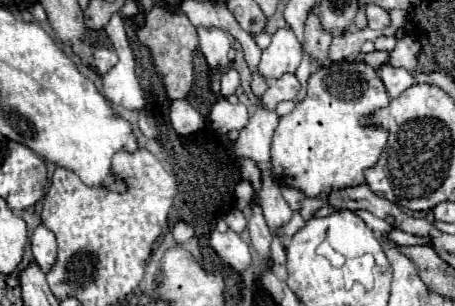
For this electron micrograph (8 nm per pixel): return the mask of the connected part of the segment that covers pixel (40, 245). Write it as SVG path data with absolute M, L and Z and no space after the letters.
M40 224L30 242L32 242L32 252L34 252L34 262L44 272L50 272L50 268L54 268L54 260L56 260L56 238L54 238L54 234L46 226Z

